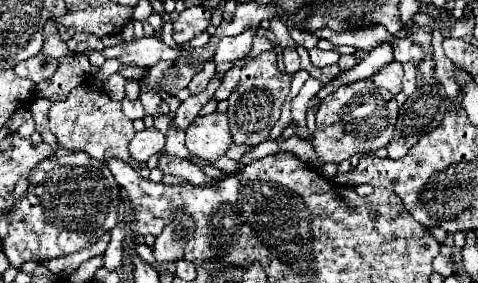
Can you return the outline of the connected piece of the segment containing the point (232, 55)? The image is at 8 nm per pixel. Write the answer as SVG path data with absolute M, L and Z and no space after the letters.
M245 29L237 37L223 37L215 49L213 61L217 65L225 65L225 63L233 63L237 59L243 59L251 51L253 39L255 39L255 29Z

